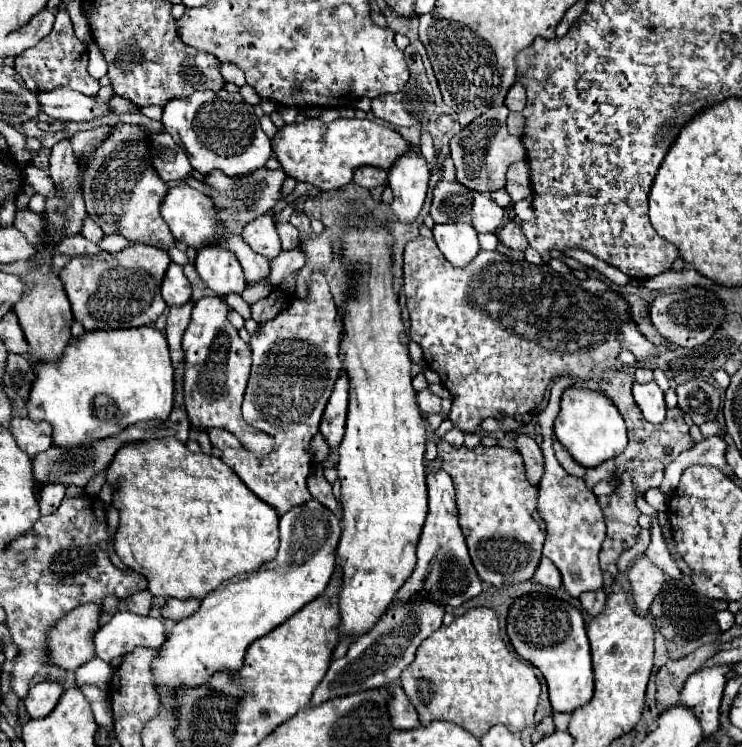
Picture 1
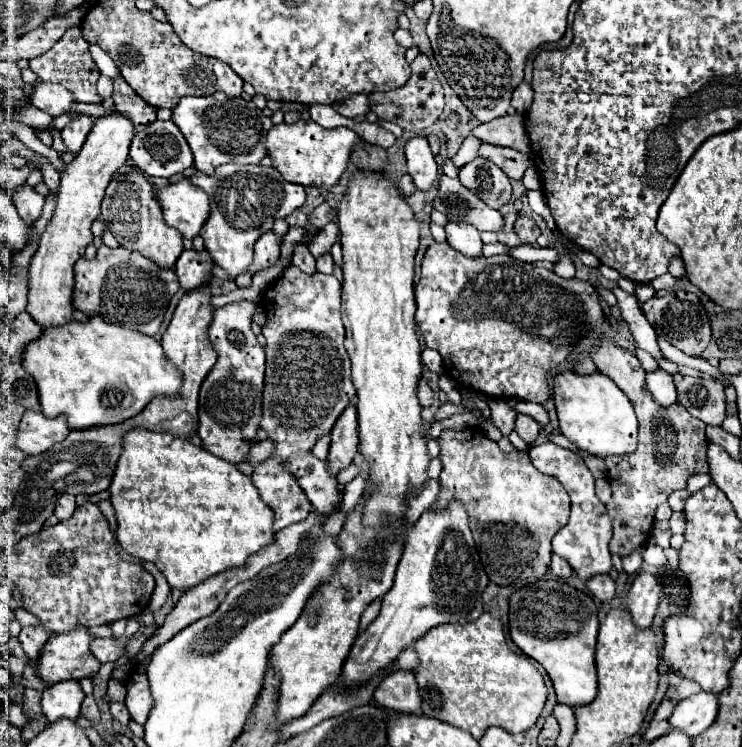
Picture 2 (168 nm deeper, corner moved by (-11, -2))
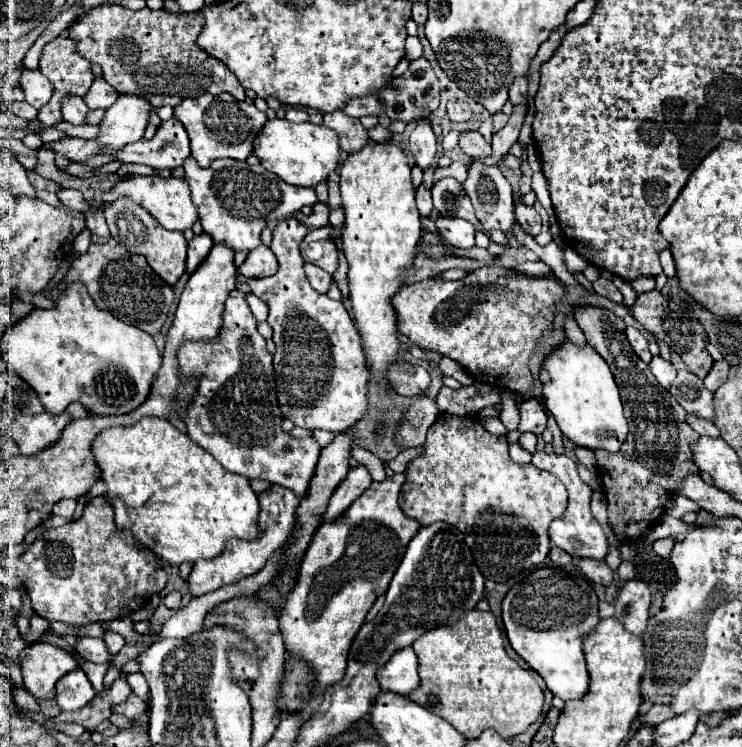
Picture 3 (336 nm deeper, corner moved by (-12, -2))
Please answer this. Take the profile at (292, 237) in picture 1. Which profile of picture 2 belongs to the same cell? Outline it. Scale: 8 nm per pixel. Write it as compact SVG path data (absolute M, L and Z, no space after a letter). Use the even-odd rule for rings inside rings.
M297 244L297 246L295 246L291 264L299 266L299 268L301 268L301 272L305 272L305 274L313 274L313 272L315 272L315 258L311 256L309 248L307 248L307 246L303 246L303 244Z

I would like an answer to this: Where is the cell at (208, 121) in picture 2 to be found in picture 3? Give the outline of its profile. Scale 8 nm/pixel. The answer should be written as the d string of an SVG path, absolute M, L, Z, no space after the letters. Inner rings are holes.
M202 94L198 98L184 98L178 106L174 106L174 116L184 124L190 136L192 158L202 168L206 168L216 158L246 160L252 154L254 138L266 124L266 114L260 112L254 104L238 102L228 94Z

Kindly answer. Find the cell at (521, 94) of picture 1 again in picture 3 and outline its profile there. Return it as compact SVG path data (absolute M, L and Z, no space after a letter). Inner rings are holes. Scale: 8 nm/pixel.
M520 76L514 80L512 88L510 88L510 102L512 104L522 104L526 102L526 86L528 86L528 78Z

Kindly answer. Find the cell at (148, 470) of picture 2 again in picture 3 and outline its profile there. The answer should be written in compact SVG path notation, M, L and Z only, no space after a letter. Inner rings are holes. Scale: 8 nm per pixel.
M140 418L134 426L126 426L126 428L110 428L100 432L100 436L96 436L94 444L92 444L92 452L96 458L98 468L102 470L102 480L108 484L108 494L106 496L116 496L112 500L114 512L116 512L116 526L118 528L130 528L132 534L136 536L136 540L140 540L146 548L150 548L158 558L168 560L172 566L182 564L184 560L188 562L196 562L200 558L214 558L224 550L224 544L230 538L242 538L242 540L252 540L258 536L258 512L260 512L260 504L258 504L258 496L256 492L250 488L248 478L228 472L220 462L216 462L204 448L200 448L196 442L190 440L188 434L180 432L176 426L172 426L168 420L164 418Z

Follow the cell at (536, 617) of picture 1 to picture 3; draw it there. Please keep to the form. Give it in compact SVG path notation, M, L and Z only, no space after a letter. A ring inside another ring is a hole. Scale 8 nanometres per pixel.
M562 568L534 570L524 582L514 584L508 590L506 598L502 600L502 622L504 622L504 630L506 630L506 636L508 636L514 652L522 660L526 660L528 666L544 678L546 688L554 696L560 696L562 700L572 700L572 698L582 698L588 692L590 676L586 672L586 662L584 662L584 652L582 652L582 636L588 634L590 630L594 630L594 626L600 622L600 618L598 618L596 592L584 576L568 574Z

